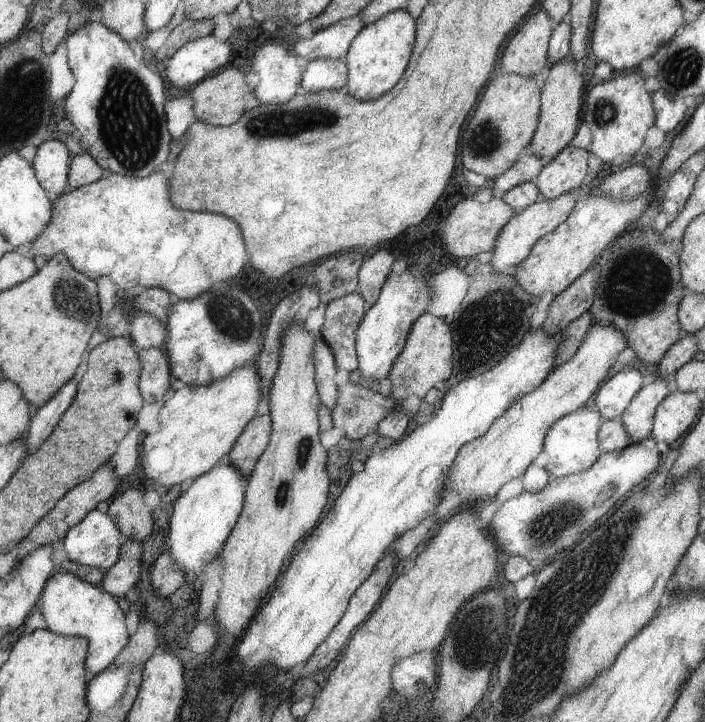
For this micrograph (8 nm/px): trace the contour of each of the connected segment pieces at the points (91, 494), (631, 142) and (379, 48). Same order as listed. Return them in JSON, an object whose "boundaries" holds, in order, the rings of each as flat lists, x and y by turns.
{"boundaries":[[[109,462,106,465,102,465,88,480,77,484,72,491,67,492,57,502,57,506,30,531,30,534,18,543,18,555,15,564,18,565,26,555,29,555,32,551,37,551,41,546,60,545,69,530,72,527,76,527,90,511,96,509,96,506,102,500,110,502,110,498,116,492,116,486,118,486,116,474,114,474,114,469,109,467]],[[630,72,626,76,602,80,586,94,585,119,583,120,591,130,591,154,602,162,612,163,616,156,636,154,642,144,644,136,651,126,654,126,654,107,651,94,644,90,644,78,638,72]],[[394,11,378,19,376,23,364,25,364,28,350,43,350,48,344,57,349,67,348,92,360,100,374,100,386,94,396,86,402,78,406,64,410,60,410,50,414,46,416,22,408,11]]]}

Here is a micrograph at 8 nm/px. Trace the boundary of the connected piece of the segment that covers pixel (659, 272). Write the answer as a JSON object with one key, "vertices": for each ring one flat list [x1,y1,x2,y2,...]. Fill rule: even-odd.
{"vertices":[[652,226,636,227,635,229,627,230,624,235,618,237,613,242,612,247,613,249,609,252,606,263,601,265,598,264,600,268,597,272,597,285,594,289,592,306,590,306,590,308,587,310,587,314,591,316,591,319,594,323,601,325,612,325,615,329,621,330,625,334,626,338,628,338,627,347,630,347,630,350,633,350,636,353,636,356,640,358,640,360,644,360,644,362,649,362,650,364,658,363,660,360,662,360,662,358,664,358,666,352,672,348,673,344,677,343,684,335,678,312,680,312,681,300,684,298,688,290,681,281,680,257,679,254,674,251,676,249,676,245,674,243,672,244,670,241,665,241,662,238,661,232]]}

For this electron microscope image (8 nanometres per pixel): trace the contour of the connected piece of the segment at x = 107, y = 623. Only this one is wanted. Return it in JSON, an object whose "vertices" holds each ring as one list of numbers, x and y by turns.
{"vertices":[[56,570,46,580,42,593,42,614,46,620,46,628,58,635,84,637,89,640,88,678,110,667,127,646,126,622,124,612,118,606,116,598,98,585,82,580,74,573]]}

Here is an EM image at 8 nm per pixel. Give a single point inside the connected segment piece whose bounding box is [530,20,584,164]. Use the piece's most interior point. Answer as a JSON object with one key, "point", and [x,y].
{"point":[562,95]}

